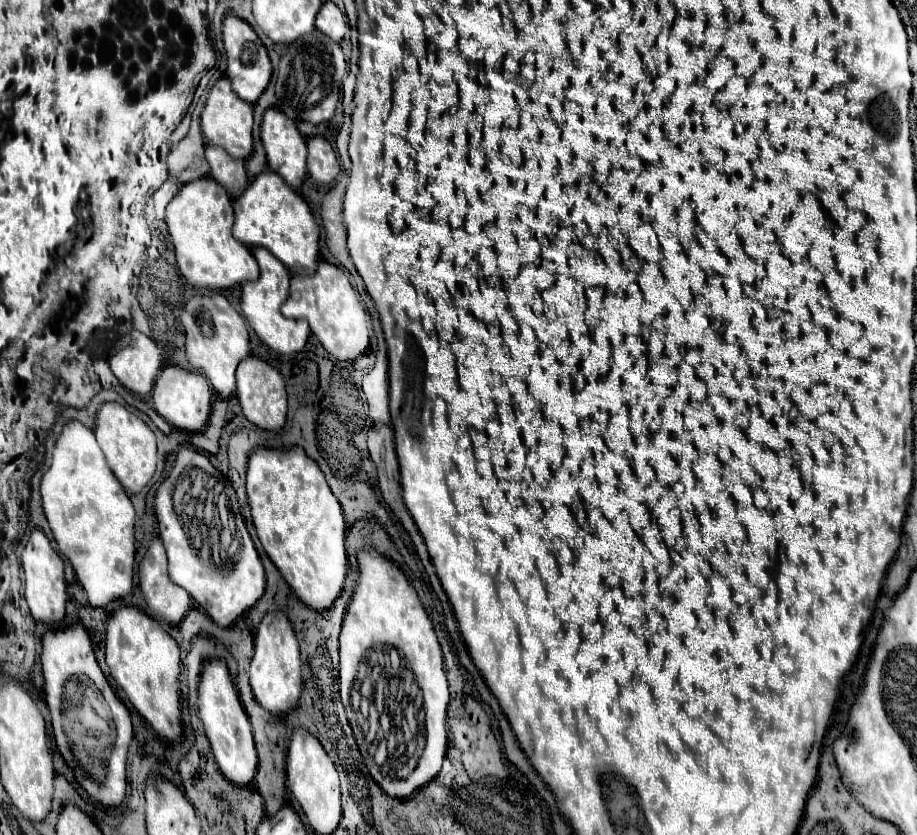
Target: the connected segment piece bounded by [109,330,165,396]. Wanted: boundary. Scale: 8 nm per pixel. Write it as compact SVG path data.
M133 330L131 338L135 344L129 344L129 348L117 352L109 366L127 390L145 396L153 388L155 378L165 364L165 356L149 336Z

